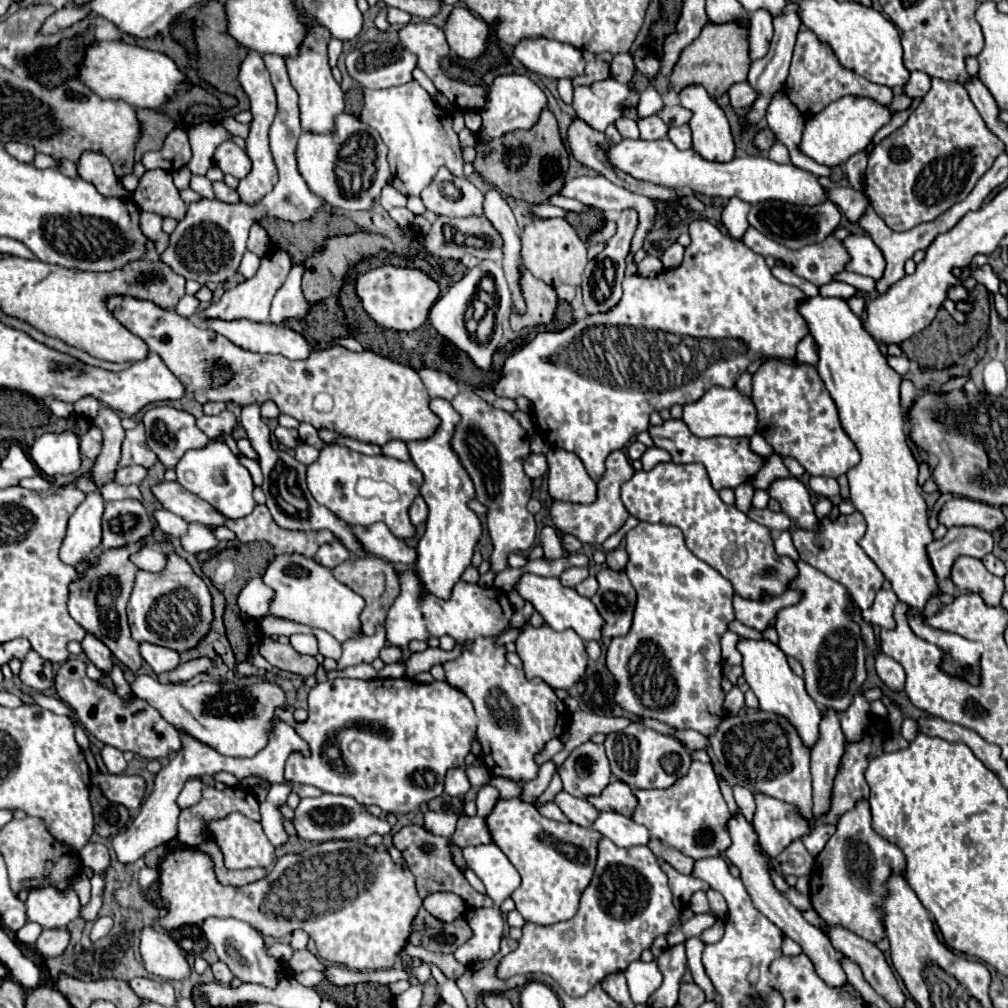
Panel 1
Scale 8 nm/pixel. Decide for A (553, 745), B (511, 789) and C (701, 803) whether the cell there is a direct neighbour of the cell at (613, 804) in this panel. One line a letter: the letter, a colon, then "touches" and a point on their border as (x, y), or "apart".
A: apart
B: apart
C: touches (636, 801)

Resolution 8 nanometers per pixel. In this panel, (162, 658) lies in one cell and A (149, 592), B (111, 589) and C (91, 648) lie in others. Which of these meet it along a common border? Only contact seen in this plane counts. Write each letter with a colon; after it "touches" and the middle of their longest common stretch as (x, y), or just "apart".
A: touches (160, 645)
B: touches (139, 651)
C: apart

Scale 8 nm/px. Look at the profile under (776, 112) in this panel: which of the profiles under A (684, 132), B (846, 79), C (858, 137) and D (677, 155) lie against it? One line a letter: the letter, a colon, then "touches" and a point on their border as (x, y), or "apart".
A: apart
B: touches (793, 104)
C: touches (805, 153)
D: touches (803, 169)

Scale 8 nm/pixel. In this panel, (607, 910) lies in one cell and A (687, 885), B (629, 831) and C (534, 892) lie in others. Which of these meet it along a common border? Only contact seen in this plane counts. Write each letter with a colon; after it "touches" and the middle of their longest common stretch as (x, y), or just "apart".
A: touches (668, 886)
B: touches (620, 845)
C: touches (580, 895)

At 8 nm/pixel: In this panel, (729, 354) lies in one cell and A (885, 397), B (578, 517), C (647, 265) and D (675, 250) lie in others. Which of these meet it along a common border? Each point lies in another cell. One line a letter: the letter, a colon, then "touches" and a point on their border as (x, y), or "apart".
A: touches (801, 315)
B: touches (606, 459)
C: touches (649, 277)
D: touches (680, 263)

